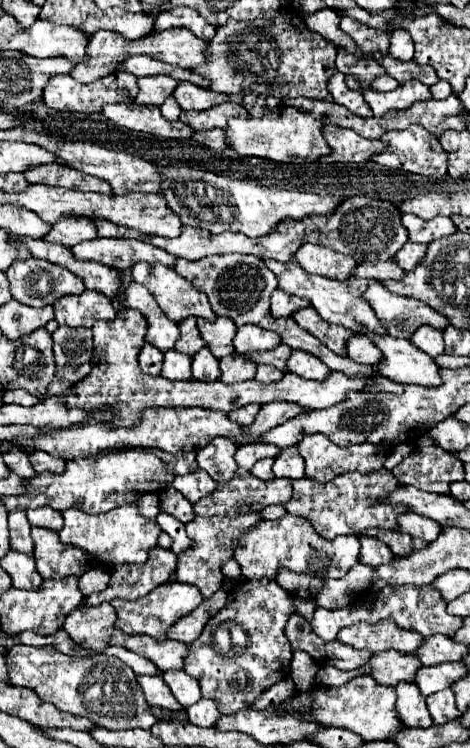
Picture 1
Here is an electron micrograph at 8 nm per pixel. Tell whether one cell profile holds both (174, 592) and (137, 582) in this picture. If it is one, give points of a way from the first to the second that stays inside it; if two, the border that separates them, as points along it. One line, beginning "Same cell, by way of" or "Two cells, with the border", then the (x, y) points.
Two cells, with the border (111, 602), (113, 599), (127, 601), (140, 599), (153, 592), (157, 587), (162, 586), (162, 584), (167, 583)

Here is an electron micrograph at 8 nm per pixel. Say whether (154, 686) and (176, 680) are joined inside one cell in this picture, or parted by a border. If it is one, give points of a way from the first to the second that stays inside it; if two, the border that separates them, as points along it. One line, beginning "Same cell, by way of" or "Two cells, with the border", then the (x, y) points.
Two cells, with the border (162, 676), (163, 681), (165, 681), (171, 693), (173, 693), (174, 698), (185, 709)

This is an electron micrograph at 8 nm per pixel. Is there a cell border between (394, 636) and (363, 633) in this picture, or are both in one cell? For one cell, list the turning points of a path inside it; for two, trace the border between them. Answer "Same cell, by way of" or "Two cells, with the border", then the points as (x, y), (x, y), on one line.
Same cell, by way of (381, 633)

